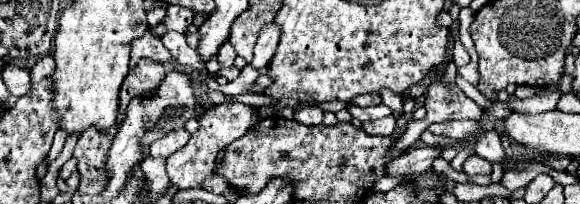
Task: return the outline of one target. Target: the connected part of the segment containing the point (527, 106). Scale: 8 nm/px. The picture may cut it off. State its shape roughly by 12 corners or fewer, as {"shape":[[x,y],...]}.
{"shape":[[560,90],[526,100],[510,96],[508,108],[518,114],[554,110]]}

